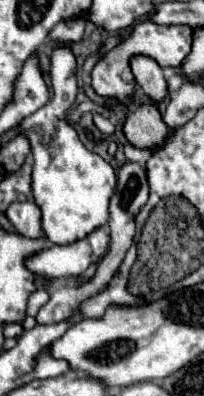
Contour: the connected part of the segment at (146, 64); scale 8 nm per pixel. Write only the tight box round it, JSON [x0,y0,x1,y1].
[131,56,169,102]

